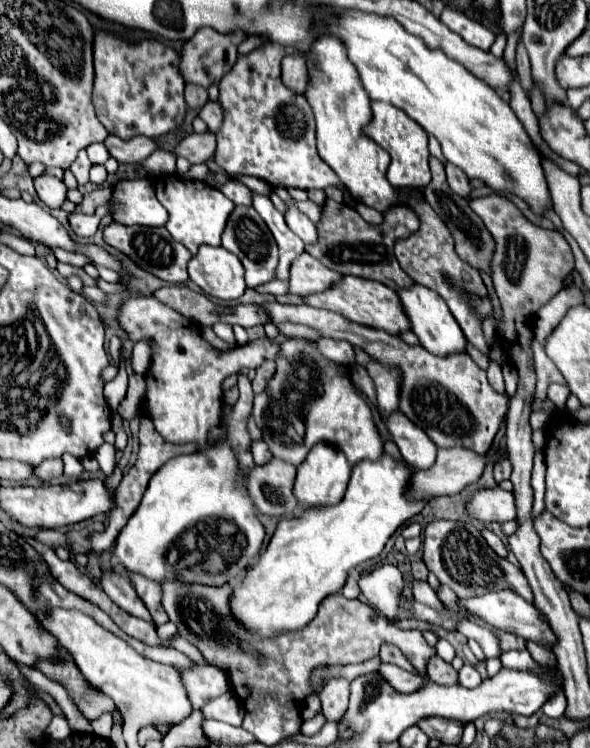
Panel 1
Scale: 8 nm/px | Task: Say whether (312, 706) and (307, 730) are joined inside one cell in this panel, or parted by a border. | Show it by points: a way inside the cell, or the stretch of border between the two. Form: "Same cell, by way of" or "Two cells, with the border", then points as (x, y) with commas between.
Two cells, with the border (302, 721), (306, 722), (306, 720), (314, 718), (314, 716), (316, 716), (318, 712), (322, 711)

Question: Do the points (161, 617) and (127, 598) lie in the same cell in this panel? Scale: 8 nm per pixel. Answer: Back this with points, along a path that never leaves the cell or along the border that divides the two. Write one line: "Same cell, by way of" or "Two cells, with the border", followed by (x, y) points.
Two cells, with the border (129, 578), (138, 593), (139, 599), (142, 599), (145, 607), (150, 611), (155, 626)

